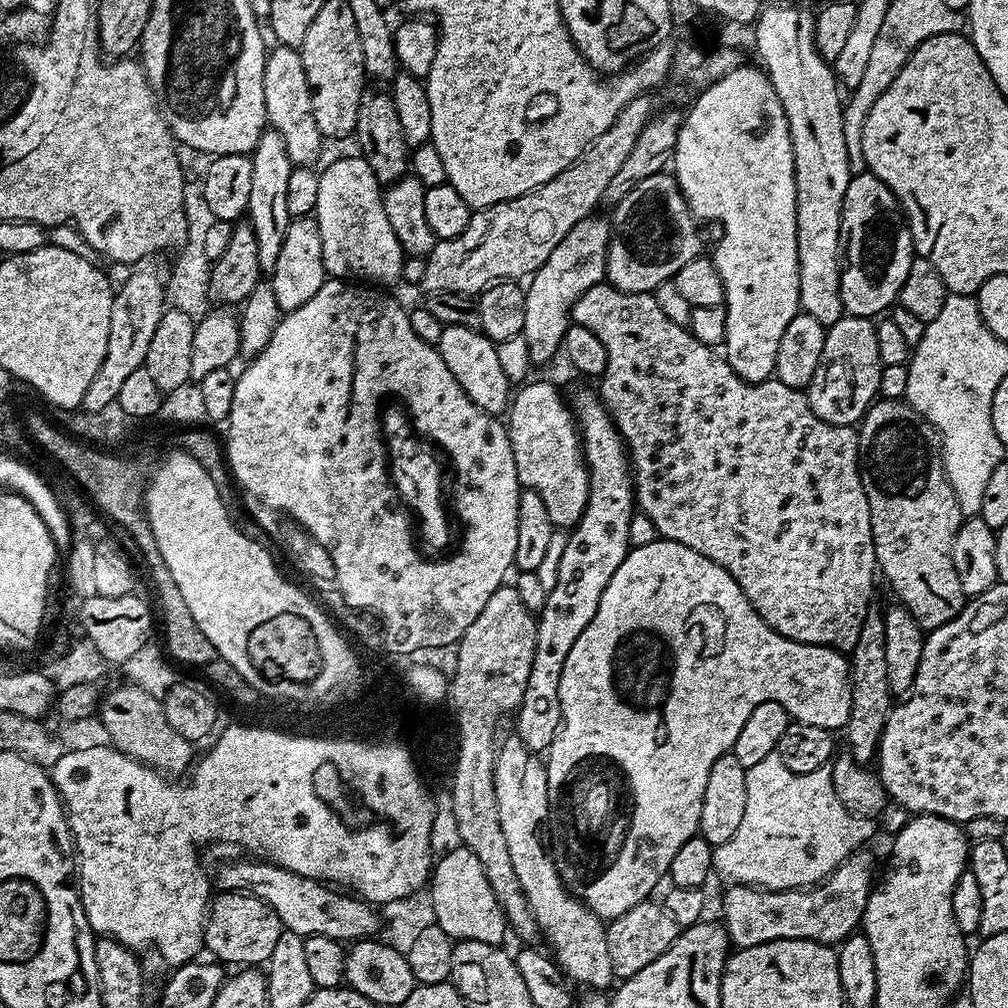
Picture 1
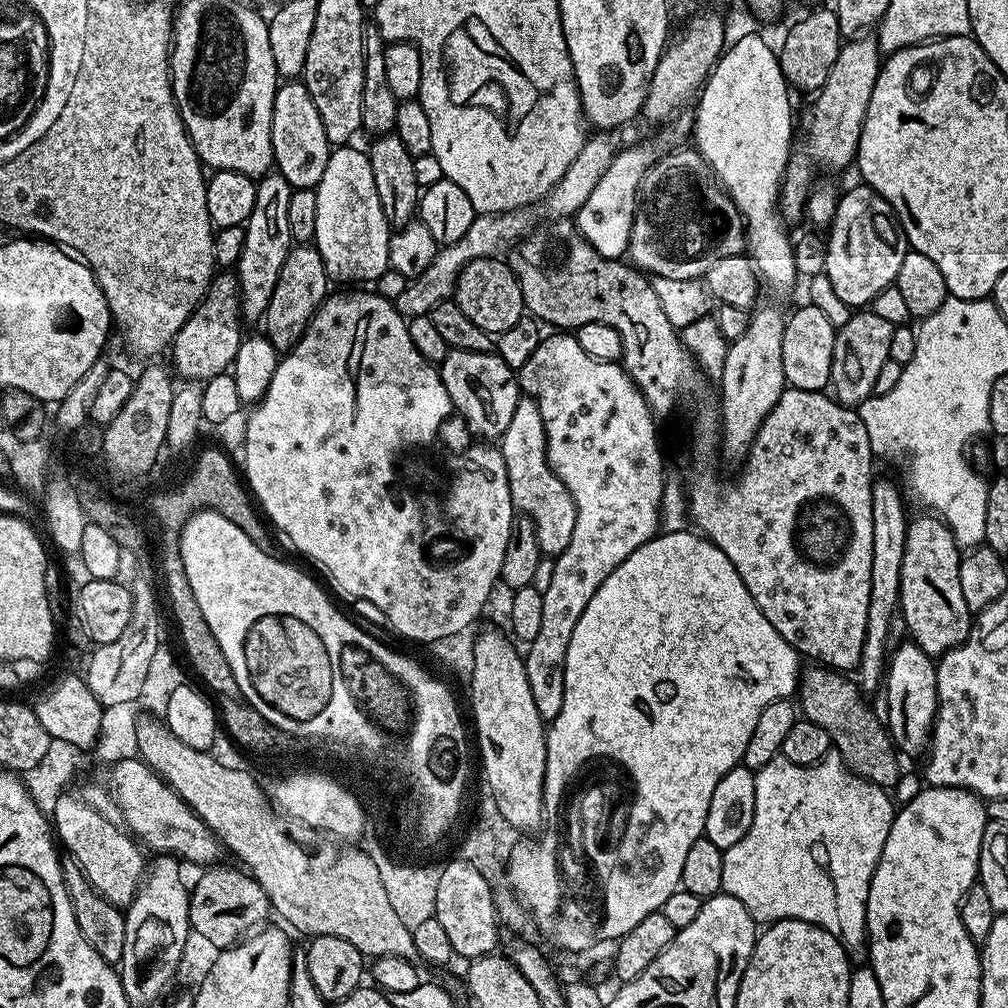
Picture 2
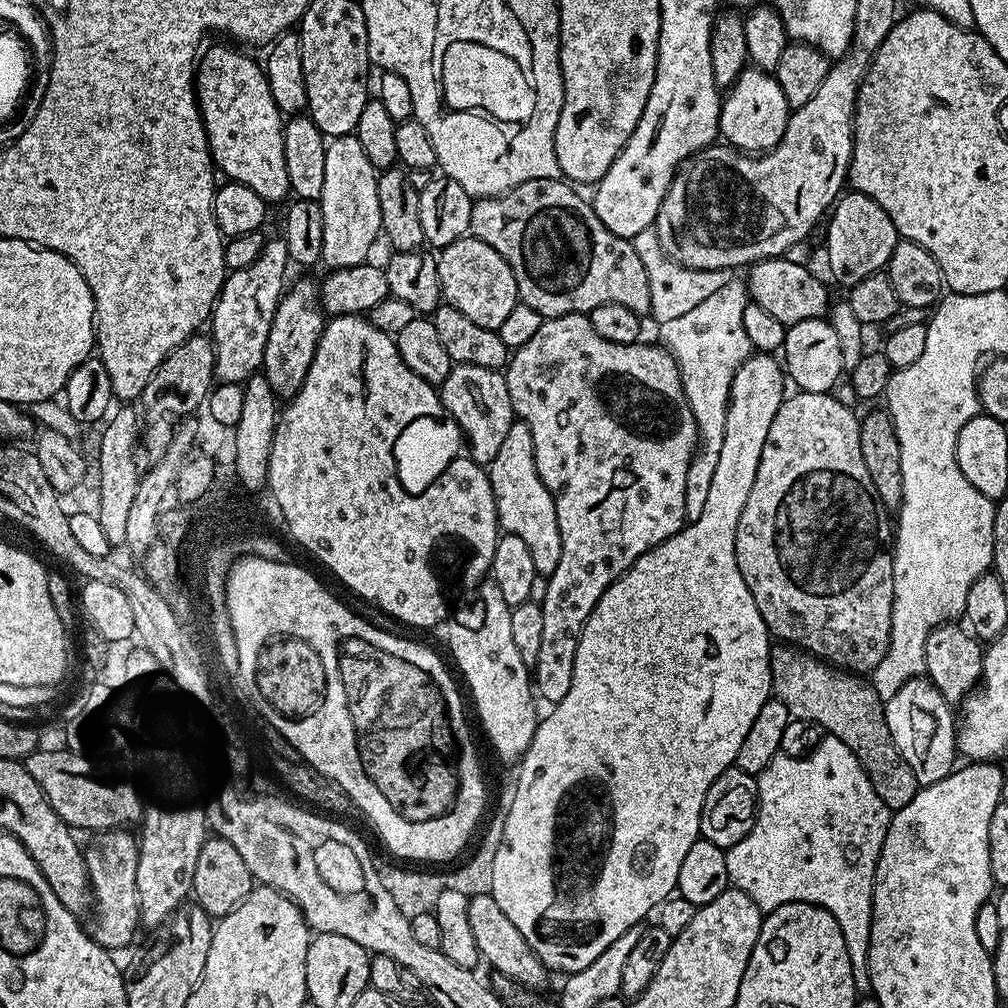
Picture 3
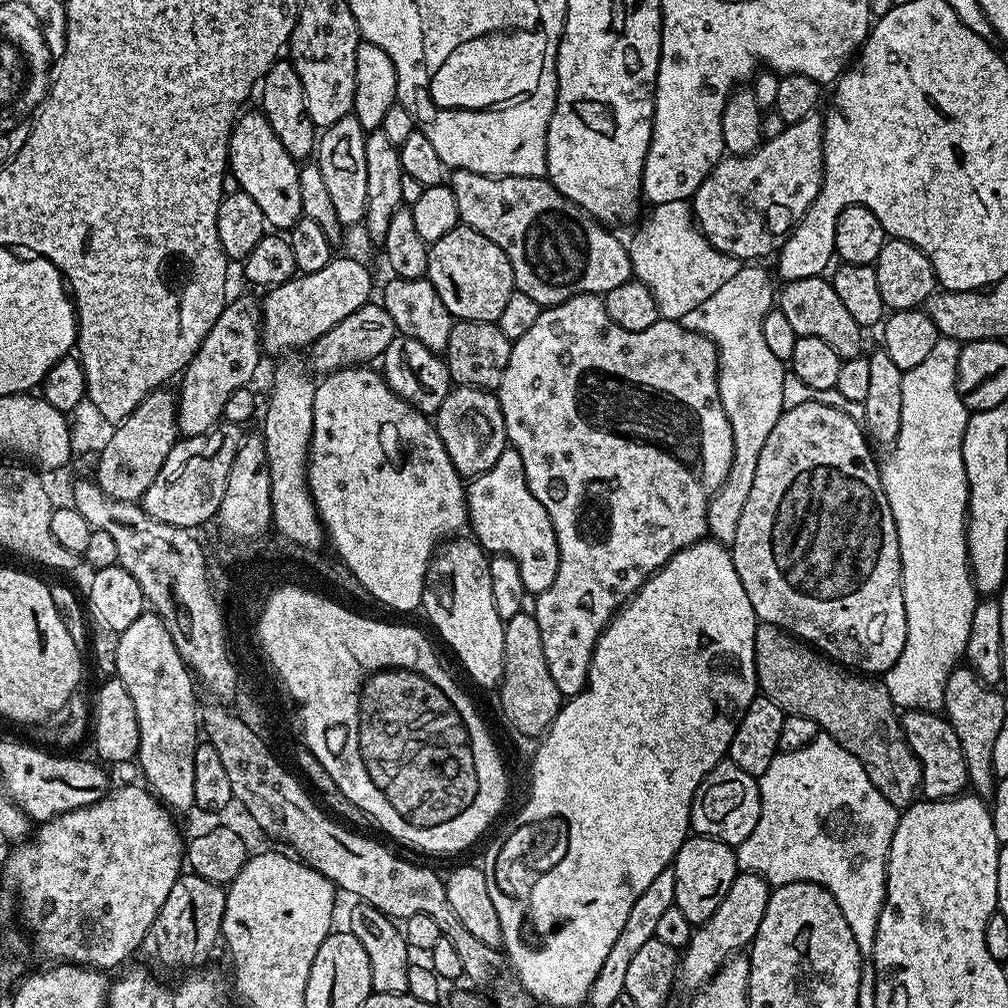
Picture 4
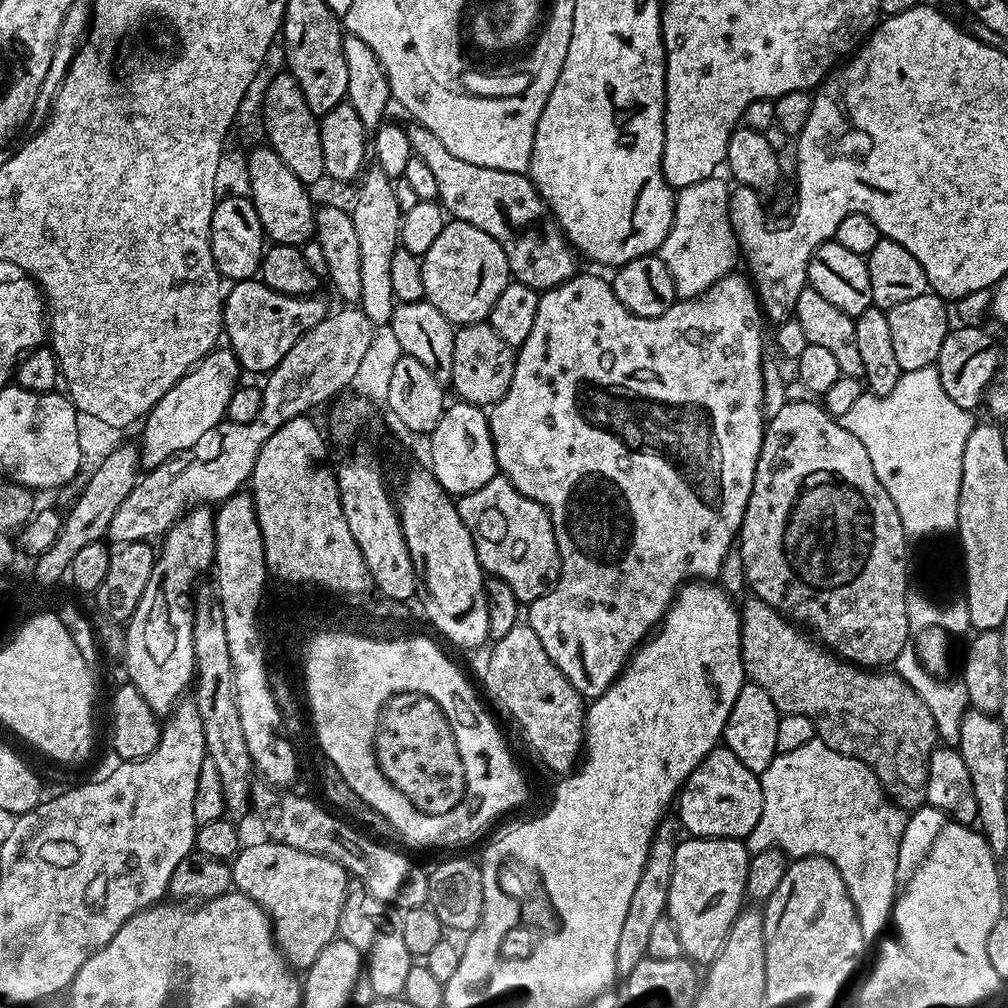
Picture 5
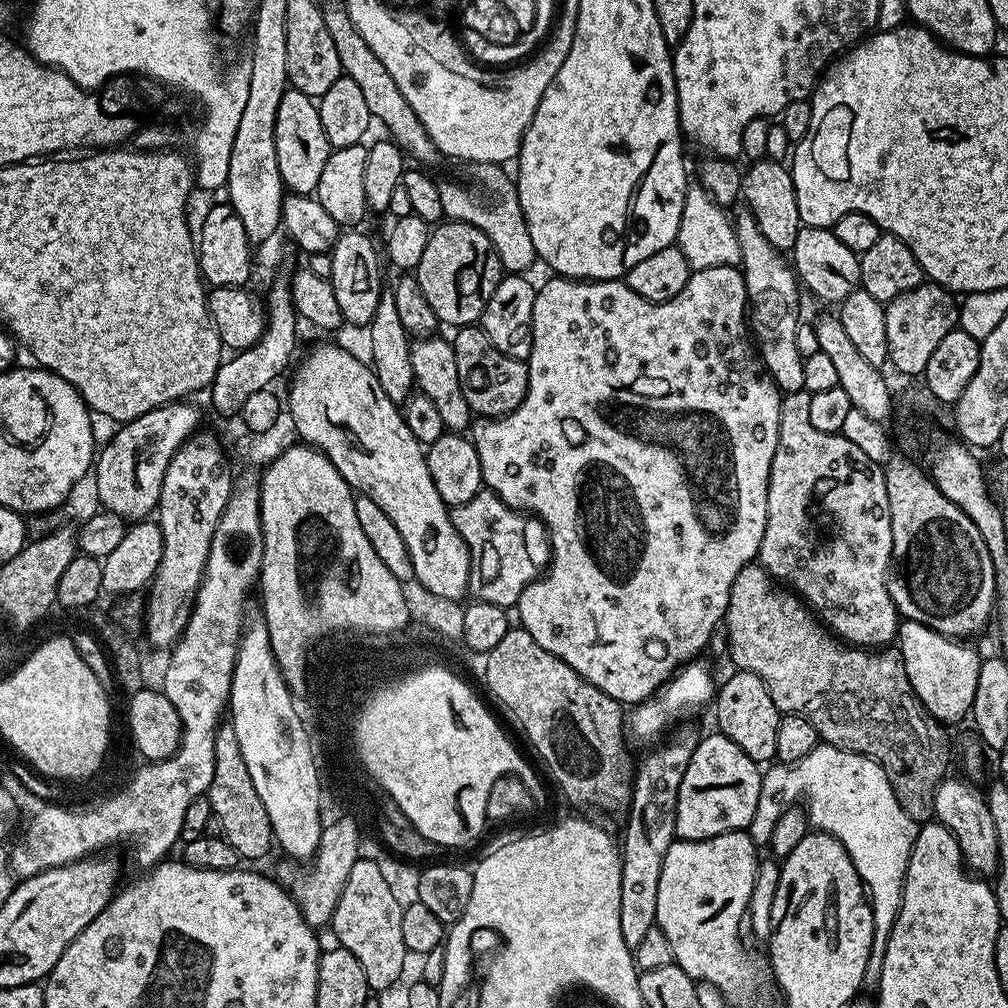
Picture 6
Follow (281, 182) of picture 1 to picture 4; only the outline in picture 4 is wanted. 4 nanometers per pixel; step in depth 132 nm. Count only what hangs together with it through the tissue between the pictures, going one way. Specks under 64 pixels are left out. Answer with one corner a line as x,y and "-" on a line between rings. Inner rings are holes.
240,296
225,303
218,322
206,334
202,346
184,369
179,381
176,422
184,436
203,436
221,423
226,401
239,388
247,388
256,376
262,357
260,304
252,296

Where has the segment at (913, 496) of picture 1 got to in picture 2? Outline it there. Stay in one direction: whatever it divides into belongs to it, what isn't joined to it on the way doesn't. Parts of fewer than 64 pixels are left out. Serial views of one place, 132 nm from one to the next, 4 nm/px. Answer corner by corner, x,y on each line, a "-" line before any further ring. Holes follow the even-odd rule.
935,514
914,515
908,521
908,537
906,538
905,554
902,557
901,588
899,615
903,627
910,637
911,643
917,644
926,654
939,658
952,648
958,647
970,634
974,614
966,606
966,598
962,595
962,582
958,582
958,570
962,549
956,543
954,534
947,524

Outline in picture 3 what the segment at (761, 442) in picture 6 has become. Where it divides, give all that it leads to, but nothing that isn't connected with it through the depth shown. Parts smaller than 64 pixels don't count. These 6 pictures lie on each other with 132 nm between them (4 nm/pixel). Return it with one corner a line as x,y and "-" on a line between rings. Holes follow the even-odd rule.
575,312
545,318
542,326
538,326
538,334
534,334
534,338
530,338
530,342
526,342
526,346
515,349
508,361
506,375
512,411
519,419
526,422
526,426
530,426
530,434
534,434
534,458
538,466
538,474
542,478
546,490
550,490
550,494
554,498
554,506
558,514
558,530
562,538
562,558
558,558
558,570
554,570
554,574
547,577
546,596
542,603
542,646
538,646
538,658
534,665
535,691
541,701
543,701
542,699
549,700
549,705
552,706
562,702
562,698
566,698
566,693
570,690
576,647
580,641
584,623
596,609
598,598
602,598
605,590
619,576
629,572
634,566
634,562
638,562
638,558
642,558
642,554
646,554
650,549
656,548
674,534
681,532
686,523
687,471
690,470
691,462
696,454
700,434
696,428
694,414
691,413
686,394
683,392
680,368
672,352
656,342
652,345
644,343
606,342
606,338
602,338
602,334
598,334
598,330
594,330
591,315

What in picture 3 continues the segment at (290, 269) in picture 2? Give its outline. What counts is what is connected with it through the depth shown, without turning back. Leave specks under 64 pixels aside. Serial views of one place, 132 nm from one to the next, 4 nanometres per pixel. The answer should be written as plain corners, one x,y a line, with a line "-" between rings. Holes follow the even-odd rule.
314,279
300,280
280,297
274,322
270,322
270,338
266,338
266,354
262,375
270,382
278,398
291,398
298,394
302,382
306,382
306,370
314,362
320,335
324,332
326,316
320,307
318,284

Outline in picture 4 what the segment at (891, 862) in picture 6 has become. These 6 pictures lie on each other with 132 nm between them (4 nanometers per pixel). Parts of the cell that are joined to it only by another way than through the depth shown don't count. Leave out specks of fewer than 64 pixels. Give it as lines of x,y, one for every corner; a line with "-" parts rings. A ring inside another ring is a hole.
823,734
816,736
814,742
802,746
802,750
777,752
775,758
770,762
770,766
766,766
766,774
758,777
758,783
760,786
758,826
754,826
754,830
750,830
750,838
746,838
735,849
737,869
750,874
758,874
772,888
781,888
794,882
810,882
822,885
838,902
846,922
850,922
850,934
854,934
854,942
858,942
861,957
871,957
874,950
874,938
878,930
878,918
884,905
884,891
888,880
888,851
890,850
890,842
894,838
896,824
900,820
900,812
890,802
886,802
886,798
882,798
882,794
878,794
878,790
870,782
862,762
858,762
858,758
854,758
854,754
850,754
850,750
843,748
834,738

